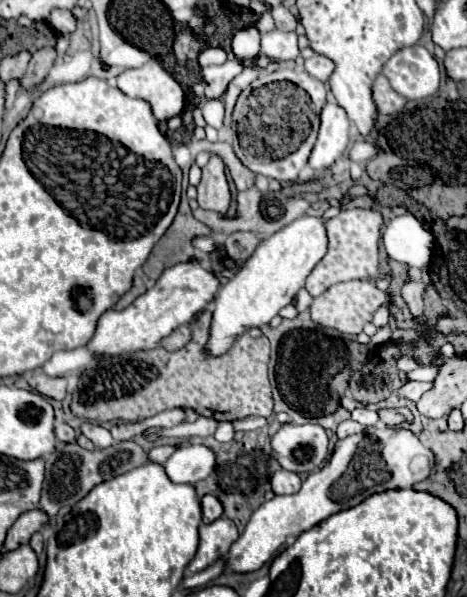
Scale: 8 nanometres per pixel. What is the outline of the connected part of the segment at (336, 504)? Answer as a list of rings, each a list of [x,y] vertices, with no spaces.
[[[367,426],[363,430],[365,432],[361,434],[351,434],[345,440],[339,440],[329,462],[321,470],[311,472],[303,480],[299,492],[289,496],[275,496],[273,500],[263,502],[251,514],[249,524],[227,554],[227,564],[231,570],[259,570],[285,544],[287,536],[311,530],[331,514],[347,510],[375,492],[411,488],[417,482],[427,480],[435,470],[435,454],[409,428]]]

